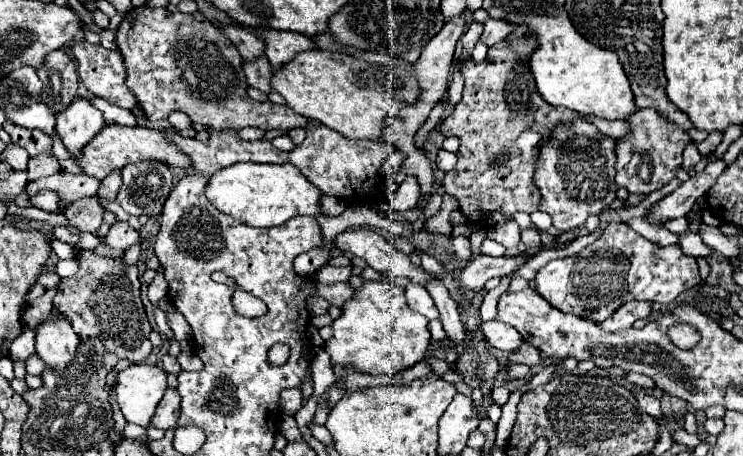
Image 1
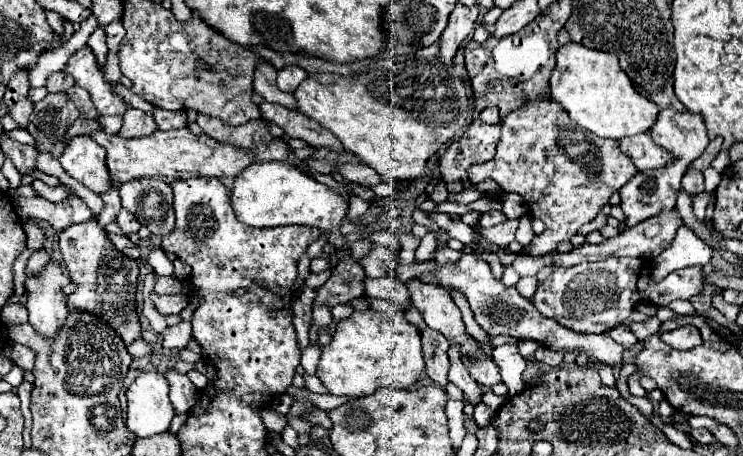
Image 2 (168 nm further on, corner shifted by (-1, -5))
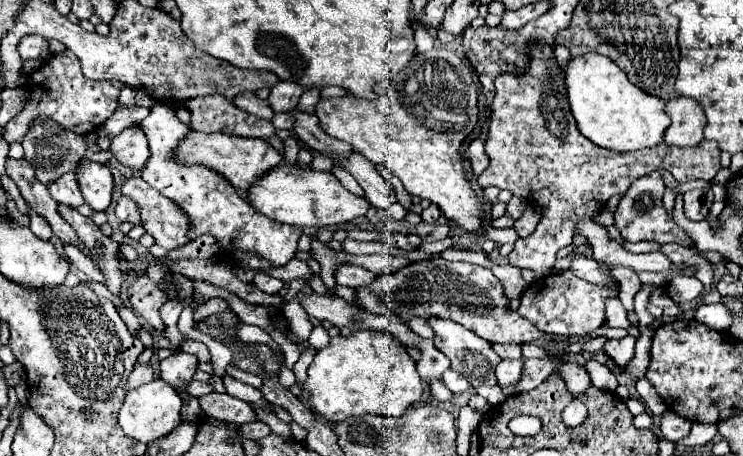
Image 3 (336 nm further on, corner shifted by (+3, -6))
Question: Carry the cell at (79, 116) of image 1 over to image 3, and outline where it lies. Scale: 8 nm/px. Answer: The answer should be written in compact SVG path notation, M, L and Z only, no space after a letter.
M81 159L77 165L77 183L85 203L95 211L105 211L111 203L113 177L107 165Z

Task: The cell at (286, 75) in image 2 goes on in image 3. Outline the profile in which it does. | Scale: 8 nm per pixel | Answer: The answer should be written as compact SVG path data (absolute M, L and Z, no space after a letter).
M277 81L271 89L271 95L269 95L269 105L279 113L287 113L291 111L293 107L297 107L299 103L299 97L303 93L303 87L295 81Z

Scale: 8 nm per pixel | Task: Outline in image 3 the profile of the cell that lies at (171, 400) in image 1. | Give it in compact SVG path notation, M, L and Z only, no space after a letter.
M173 353L161 361L161 379L167 381L183 401L189 399L187 385L197 371L197 359L189 353Z

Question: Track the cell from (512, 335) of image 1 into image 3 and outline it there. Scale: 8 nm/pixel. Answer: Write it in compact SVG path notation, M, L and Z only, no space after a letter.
M501 359L499 365L495 367L495 375L497 375L499 385L501 387L513 385L521 375L521 367L523 367L521 359Z

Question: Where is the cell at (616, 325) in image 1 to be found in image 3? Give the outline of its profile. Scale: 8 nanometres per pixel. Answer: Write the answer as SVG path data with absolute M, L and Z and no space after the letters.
M627 335L623 339L607 339L603 349L619 367L625 367L635 353L635 341L637 339L633 335Z

